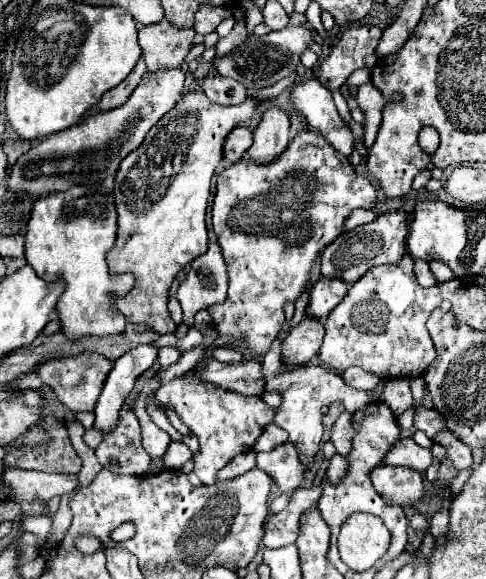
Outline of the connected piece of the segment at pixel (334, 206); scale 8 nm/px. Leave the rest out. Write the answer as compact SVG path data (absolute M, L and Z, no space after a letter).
M301 130L295 134L295 138L287 144L285 152L281 156L277 156L277 160L273 160L273 164L253 164L253 160L249 160L249 154L245 154L237 164L225 168L219 176L217 176L217 192L213 198L213 232L217 234L217 242L223 250L223 258L227 264L227 272L229 272L229 290L227 290L227 298L223 304L217 304L213 308L207 308L209 316L213 318L215 330L219 332L219 336L231 336L235 348L243 348L249 354L253 354L255 358L263 358L271 346L271 342L275 340L277 332L281 330L281 324L285 320L285 304L287 302L295 302L309 286L309 278L311 278L311 268L313 264L319 260L321 252L325 250L325 246L329 246L341 232L343 232L343 224L347 220L347 216L357 210L373 210L377 204L377 184L371 180L371 176L363 176L355 170L355 166L349 162L349 158L341 156L333 146L329 146L329 142L325 140L325 136L321 136L321 132L315 130Z

